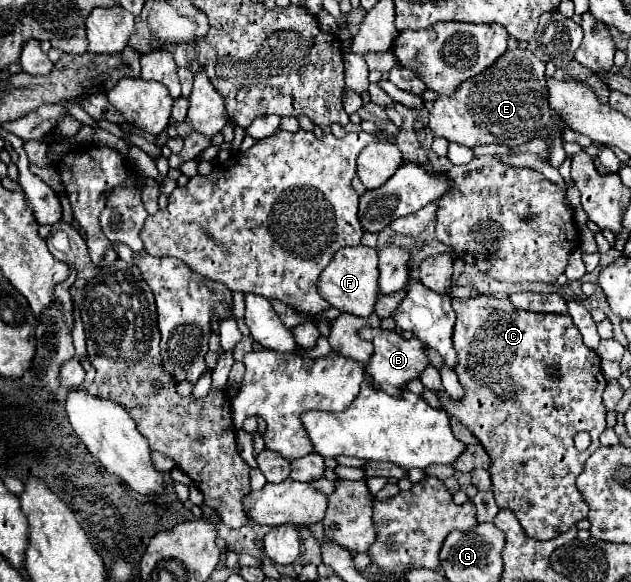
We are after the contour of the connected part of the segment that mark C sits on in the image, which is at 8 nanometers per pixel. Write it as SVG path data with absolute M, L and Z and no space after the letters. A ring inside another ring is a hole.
M488 295L452 299L452 307L456 311L454 349L458 353L458 369L454 371L466 395L462 401L452 401L446 391L438 393L438 397L444 407L474 433L490 455L492 493L498 507L514 511L522 529L532 539L554 539L588 513L588 505L576 489L576 477L582 473L586 459L600 447L598 435L606 429L606 409L602 405L606 379L600 369L600 357L584 345L580 331L568 315L518 311L508 299ZM548 365L558 365L558 381L546 375ZM578 431L588 431L592 435L592 443L586 451L576 451L574 447L574 435Z

